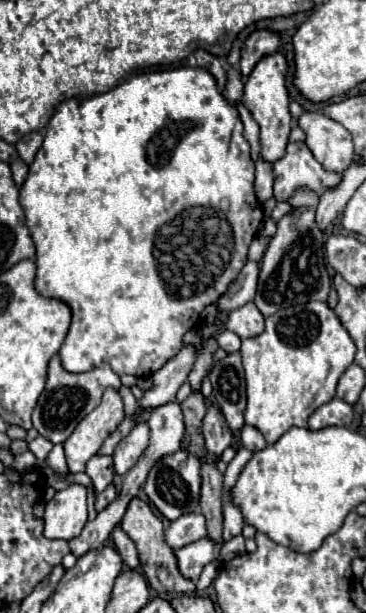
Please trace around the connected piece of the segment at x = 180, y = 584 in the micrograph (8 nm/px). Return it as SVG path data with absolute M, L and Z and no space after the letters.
M134 497L128 505L128 511L122 519L122 529L124 533L128 533L128 537L134 541L136 549L138 549L138 557L140 557L140 567L142 573L146 575L150 587L154 587L158 593L164 595L174 595L174 593L194 593L196 585L194 581L186 579L180 571L178 571L178 561L176 555L172 551L172 547L166 543L164 539L164 523L158 515L154 515L154 511L150 509L148 503L144 503L142 499Z

